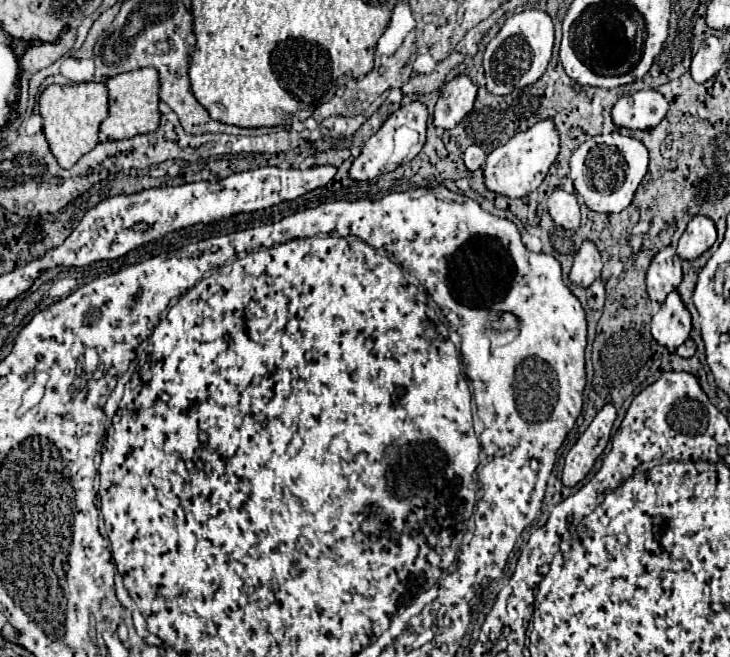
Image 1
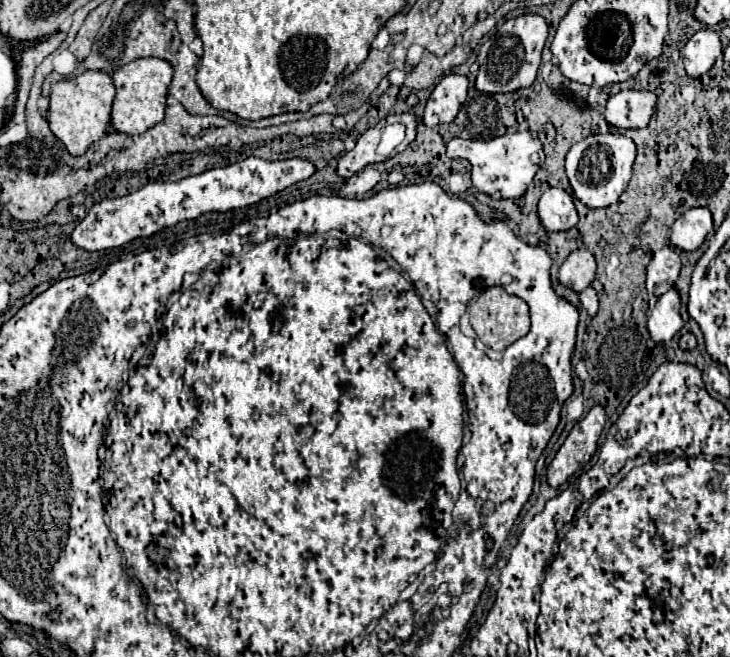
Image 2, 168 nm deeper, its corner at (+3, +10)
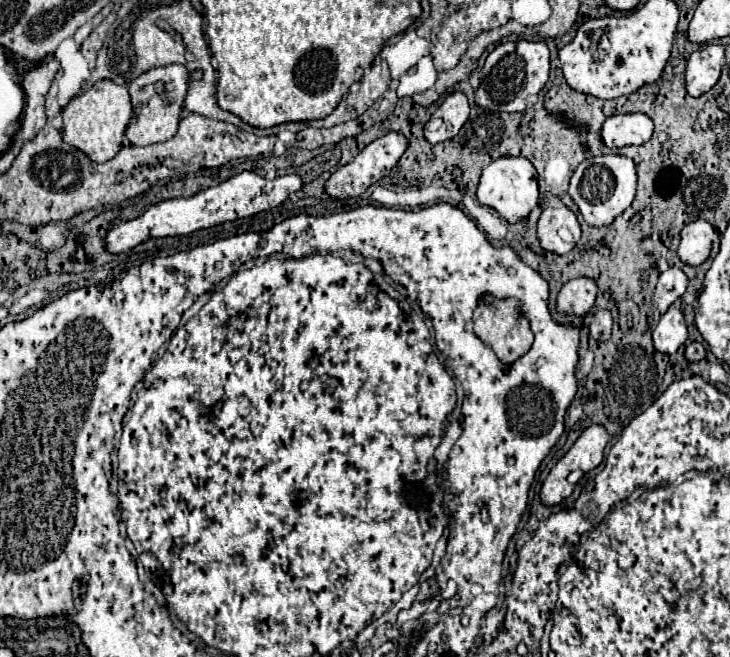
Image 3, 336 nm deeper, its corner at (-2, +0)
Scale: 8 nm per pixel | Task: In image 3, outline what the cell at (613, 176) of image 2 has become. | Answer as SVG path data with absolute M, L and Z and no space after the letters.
M619 154L593 156L583 160L575 168L569 184L569 196L579 206L579 212L587 224L607 226L617 216L621 216L625 208L631 206L635 198L635 186L637 186L637 170L631 158L619 156Z

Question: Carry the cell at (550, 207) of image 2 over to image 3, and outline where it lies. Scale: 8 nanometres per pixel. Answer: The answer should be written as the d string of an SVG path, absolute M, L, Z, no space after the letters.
M547 206L537 222L537 236L545 250L565 254L579 242L581 226L567 206Z

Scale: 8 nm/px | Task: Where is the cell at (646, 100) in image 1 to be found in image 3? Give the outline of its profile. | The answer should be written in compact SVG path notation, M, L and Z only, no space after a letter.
M613 114L605 120L601 128L601 138L609 148L621 148L629 144L645 144L651 140L653 120L643 114Z

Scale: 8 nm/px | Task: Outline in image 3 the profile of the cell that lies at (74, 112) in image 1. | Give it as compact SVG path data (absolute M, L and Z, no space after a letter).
M99 80L87 92L71 98L61 114L63 114L63 142L79 148L93 162L107 162L119 152L125 128L131 118L129 92L125 86L119 86L111 80Z

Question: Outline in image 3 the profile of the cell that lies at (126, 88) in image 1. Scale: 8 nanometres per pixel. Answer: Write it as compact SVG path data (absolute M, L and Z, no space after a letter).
M169 64L169 66L151 68L129 84L133 116L129 120L125 136L131 144L147 146L155 142L165 142L175 136L179 114L183 110L183 98L187 94L187 82L189 82L187 68L183 68L181 64Z

